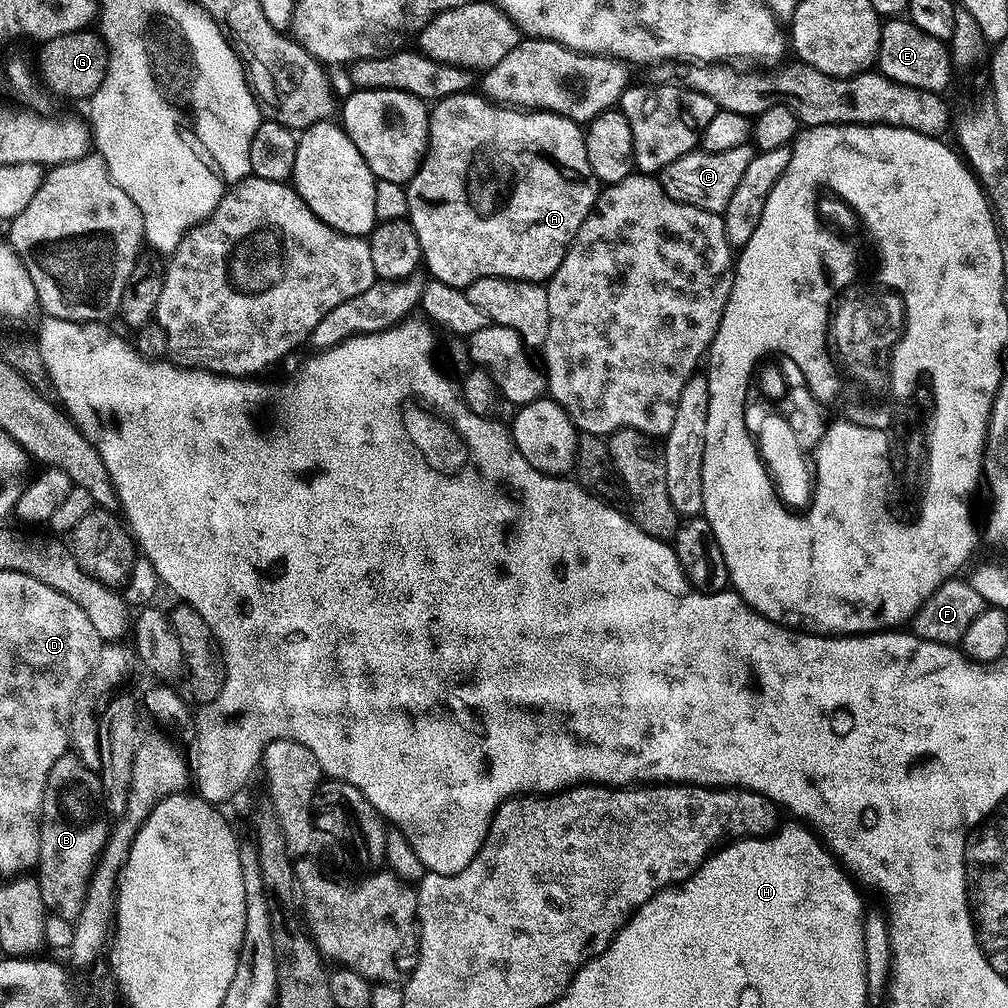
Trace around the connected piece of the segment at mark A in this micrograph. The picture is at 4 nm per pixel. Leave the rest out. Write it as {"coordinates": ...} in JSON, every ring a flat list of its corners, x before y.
{"coordinates":[[469,90,442,97,431,105,428,113,428,150,424,153,419,170,413,174,406,185,408,190,406,219,411,224,414,234,418,234,423,267,425,269,428,267,427,275,431,279,446,282,446,286,454,286,461,290,467,290,471,284,478,282,478,278,495,276,501,276,507,280,547,282,554,274,554,270,562,266,562,258,568,252,574,234,578,234,582,222,586,222,586,218,592,213,596,197,600,195,601,185,597,181,594,170,590,170,590,158,586,158,585,129,575,120,565,116,501,104,477,92]]}

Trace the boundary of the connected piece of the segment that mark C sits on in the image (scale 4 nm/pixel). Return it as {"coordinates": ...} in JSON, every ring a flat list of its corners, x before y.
{"coordinates":[[751,143,742,146,734,146,734,150,722,150,721,152,705,152,693,150,670,162,658,174,658,181,664,193,683,204,698,206,707,212,723,213,734,190,738,187,738,181,742,174,746,174,746,166,750,166,754,149]]}

